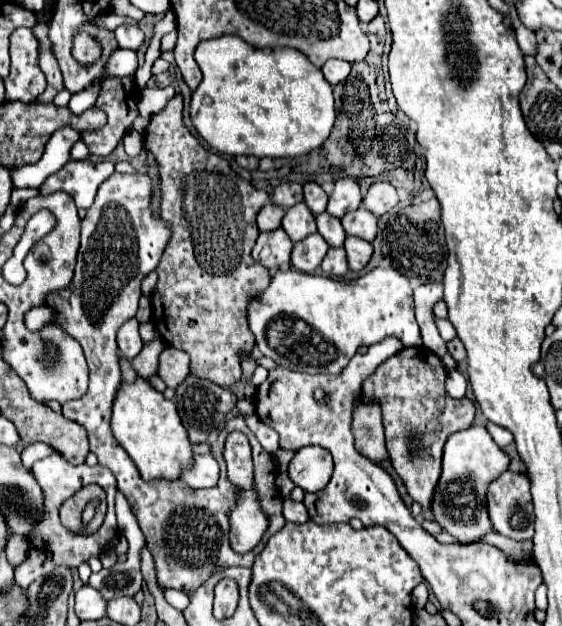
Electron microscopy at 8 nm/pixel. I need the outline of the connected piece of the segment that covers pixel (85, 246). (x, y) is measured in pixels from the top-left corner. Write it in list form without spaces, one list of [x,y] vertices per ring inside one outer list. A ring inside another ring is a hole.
[[[115,172],[109,176],[109,180],[105,180],[95,196],[93,206],[87,210],[87,216],[81,222],[81,248],[79,248],[79,256],[77,256],[77,268],[75,268],[75,278],[69,286],[69,290],[61,290],[57,294],[49,294],[49,298],[45,300],[47,306],[57,308],[59,312],[59,326],[65,328],[67,334],[71,334],[73,338],[77,338],[85,350],[85,358],[91,370],[91,380],[89,380],[89,390],[83,398],[79,400],[71,400],[63,404],[63,416],[75,422],[81,422],[81,426],[87,430],[89,434],[89,444],[91,444],[91,452],[99,458],[101,466],[107,466],[115,478],[117,478],[117,486],[121,490],[121,494],[127,498],[133,514],[137,516],[139,528],[145,536],[145,544],[155,560],[155,572],[157,572],[157,584],[159,588],[167,590],[167,588],[175,588],[181,590],[185,594],[191,594],[193,590],[197,590],[213,572],[229,568],[229,566],[245,566],[251,568],[253,566],[253,558],[259,554],[259,550],[263,546],[255,546],[251,552],[239,554],[231,548],[229,544],[229,512],[231,508],[237,504],[237,494],[239,490],[229,482],[227,478],[227,464],[223,458],[223,450],[225,450],[225,440],[229,432],[239,430],[249,438],[251,444],[251,452],[253,452],[253,466],[255,466],[255,486],[259,492],[263,492],[263,512],[269,516],[269,528],[263,536],[269,538],[271,534],[275,534],[281,524],[285,524],[285,518],[281,514],[281,502],[283,496],[279,496],[277,486],[275,486],[275,460],[269,452],[265,452],[261,448],[261,444],[257,442],[255,434],[245,426],[245,420],[241,416],[233,418],[226,422],[225,427],[220,431],[217,442],[213,444],[213,456],[217,460],[220,467],[220,478],[217,486],[207,488],[207,490],[193,490],[189,486],[185,486],[183,480],[177,482],[145,482],[133,460],[129,458],[129,454],[117,444],[117,440],[113,438],[111,432],[111,408],[117,396],[117,390],[121,386],[121,372],[119,372],[119,362],[117,362],[117,344],[115,344],[115,334],[119,330],[119,326],[127,320],[131,320],[137,312],[137,302],[141,296],[141,278],[147,276],[151,270],[157,268],[157,262],[169,242],[169,226],[165,226],[165,222],[161,222],[161,218],[153,216],[149,210],[149,200],[151,200],[151,184],[147,174],[121,174]]]

